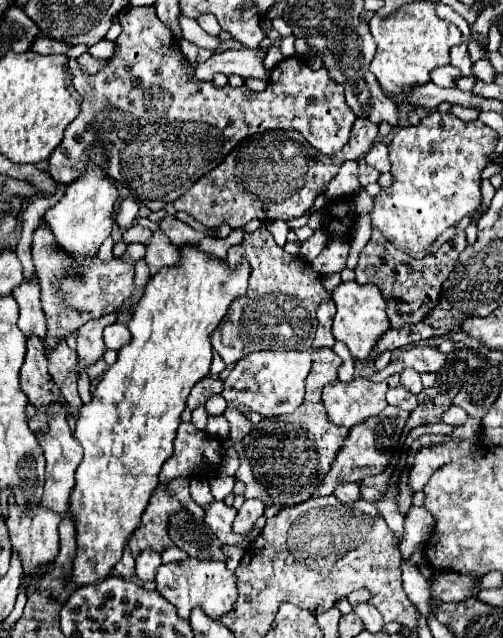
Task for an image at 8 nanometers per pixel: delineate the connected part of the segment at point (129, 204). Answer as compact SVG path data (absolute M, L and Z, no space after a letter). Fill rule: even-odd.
M125 199L125 201L121 201L115 223L117 223L123 231L129 229L129 227L133 225L133 219L137 217L137 209L139 209L139 205L137 205L135 199Z

